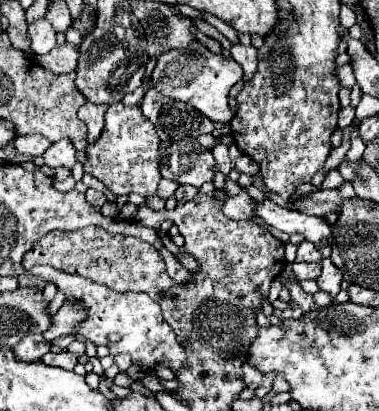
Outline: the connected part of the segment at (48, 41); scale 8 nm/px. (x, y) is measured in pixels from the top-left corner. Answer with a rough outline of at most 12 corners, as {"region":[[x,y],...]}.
{"region":[[46,19],[32,21],[28,35],[36,55],[56,45],[56,31]]}

